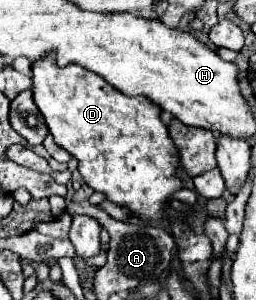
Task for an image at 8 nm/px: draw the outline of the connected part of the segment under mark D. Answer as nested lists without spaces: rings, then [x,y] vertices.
[[[43,57],[41,61],[33,63],[33,99],[43,113],[55,143],[79,161],[79,173],[93,191],[105,193],[109,201],[129,209],[129,215],[141,219],[143,223],[159,225],[167,217],[165,207],[169,205],[171,195],[183,187],[183,181],[177,177],[175,165],[179,151],[167,135],[167,127],[159,119],[161,109],[155,103],[151,103],[147,97],[123,95],[101,75],[87,71],[81,65],[59,67],[55,65],[53,57]]]

